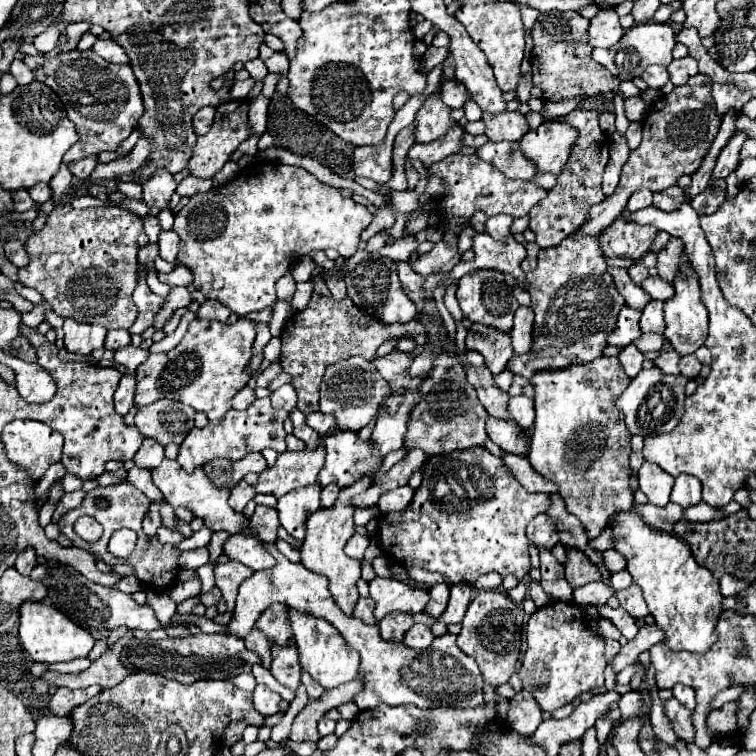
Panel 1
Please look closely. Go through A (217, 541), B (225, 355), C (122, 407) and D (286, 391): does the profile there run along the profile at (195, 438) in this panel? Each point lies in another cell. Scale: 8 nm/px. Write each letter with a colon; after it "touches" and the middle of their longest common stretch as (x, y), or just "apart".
A: apart
B: touches (221, 419)
C: apart
D: touches (277, 407)

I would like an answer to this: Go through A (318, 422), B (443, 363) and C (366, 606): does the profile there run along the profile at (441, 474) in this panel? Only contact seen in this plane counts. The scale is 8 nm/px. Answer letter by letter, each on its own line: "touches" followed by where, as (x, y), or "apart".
A: apart
B: touches (456, 450)
C: apart

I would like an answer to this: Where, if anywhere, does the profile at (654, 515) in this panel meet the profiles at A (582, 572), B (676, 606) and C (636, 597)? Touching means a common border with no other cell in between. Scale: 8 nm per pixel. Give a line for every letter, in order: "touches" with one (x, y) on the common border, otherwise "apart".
A: apart
B: touches (649, 524)
C: apart

